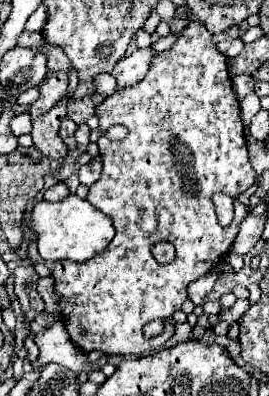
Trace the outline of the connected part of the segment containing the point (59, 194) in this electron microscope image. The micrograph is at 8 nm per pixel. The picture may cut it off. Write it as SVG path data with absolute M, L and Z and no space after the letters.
M57 182L57 184L53 184L51 188L47 188L43 196L45 196L47 200L51 200L51 202L57 202L57 200L63 200L67 194L69 194L69 186L67 186L65 182Z

